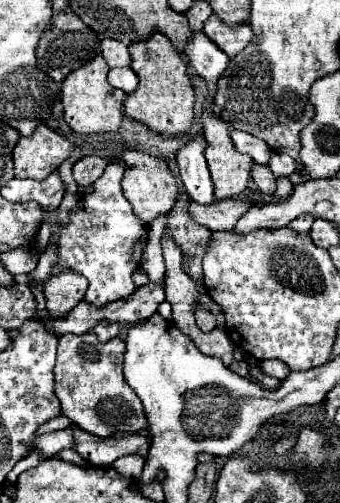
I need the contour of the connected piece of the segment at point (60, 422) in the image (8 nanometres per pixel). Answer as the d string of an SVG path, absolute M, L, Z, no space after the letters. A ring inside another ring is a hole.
M60 415L60 417L56 417L56 419L46 421L46 423L44 423L36 433L42 435L42 433L48 433L48 431L58 431L58 429L64 429L68 423L70 423L70 421L68 421L64 415Z

